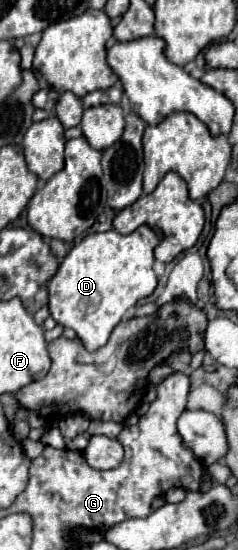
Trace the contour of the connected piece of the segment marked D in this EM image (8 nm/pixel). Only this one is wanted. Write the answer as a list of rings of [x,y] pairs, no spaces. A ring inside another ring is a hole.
[[[140,225],[130,235],[114,229],[106,233],[90,233],[76,243],[58,265],[58,271],[48,279],[48,309],[54,321],[76,331],[78,339],[88,351],[106,345],[112,329],[122,321],[124,313],[140,299],[148,297],[158,283],[154,273],[154,247],[160,243],[158,235]]]

